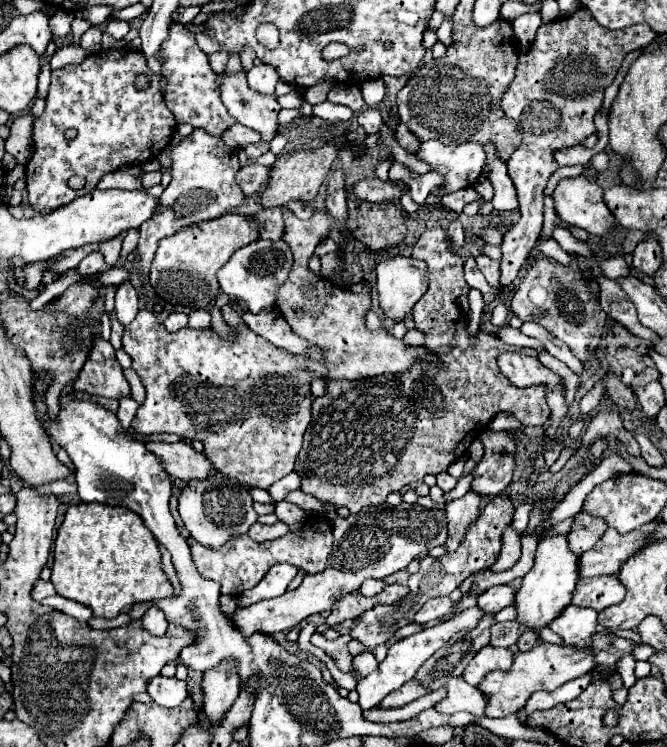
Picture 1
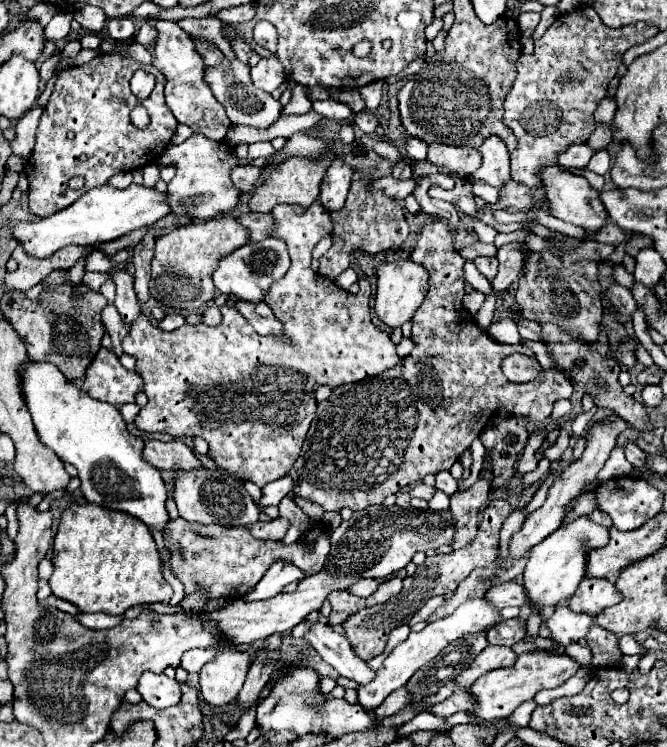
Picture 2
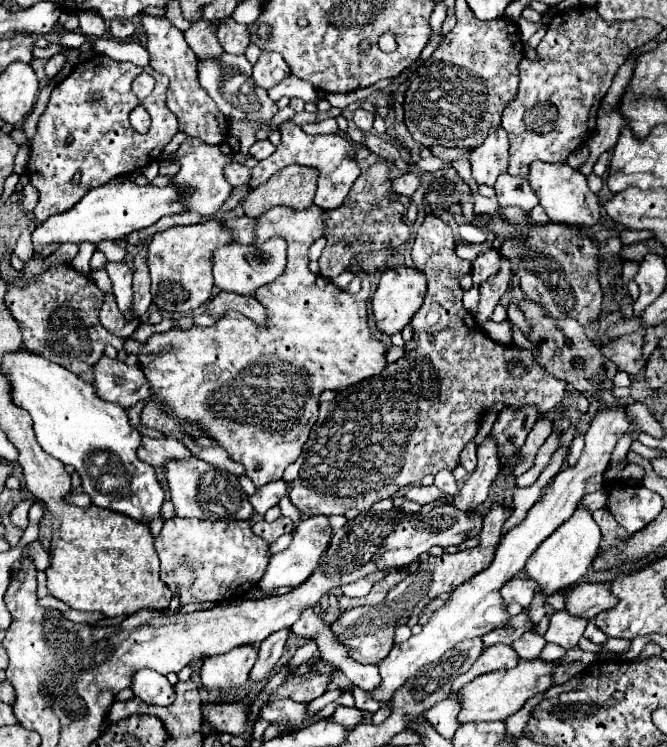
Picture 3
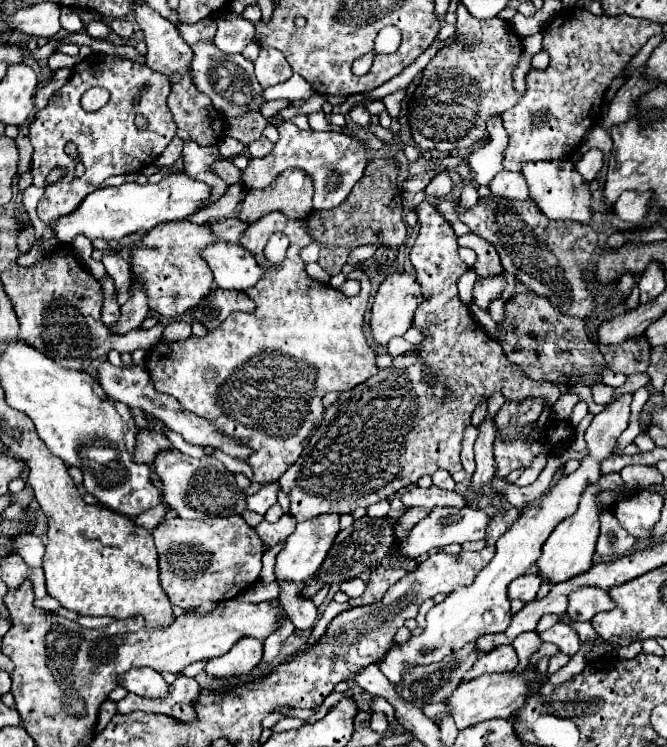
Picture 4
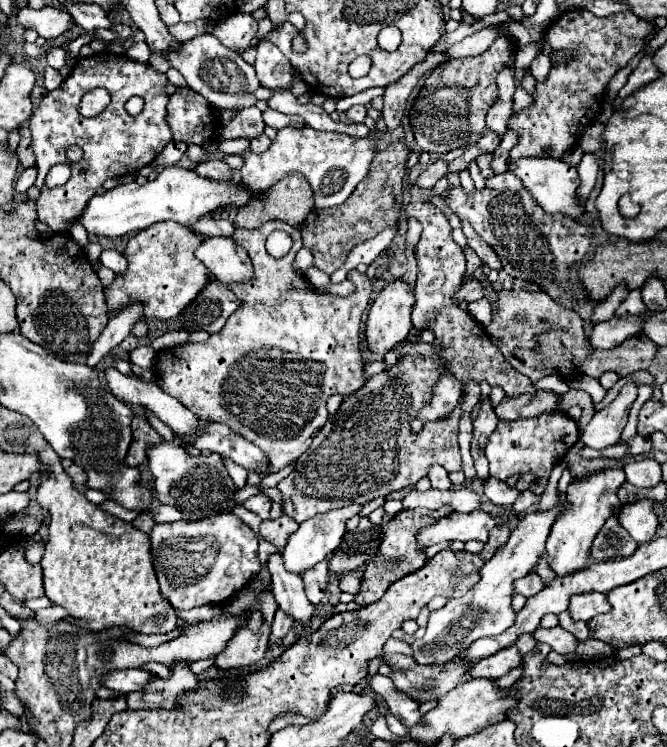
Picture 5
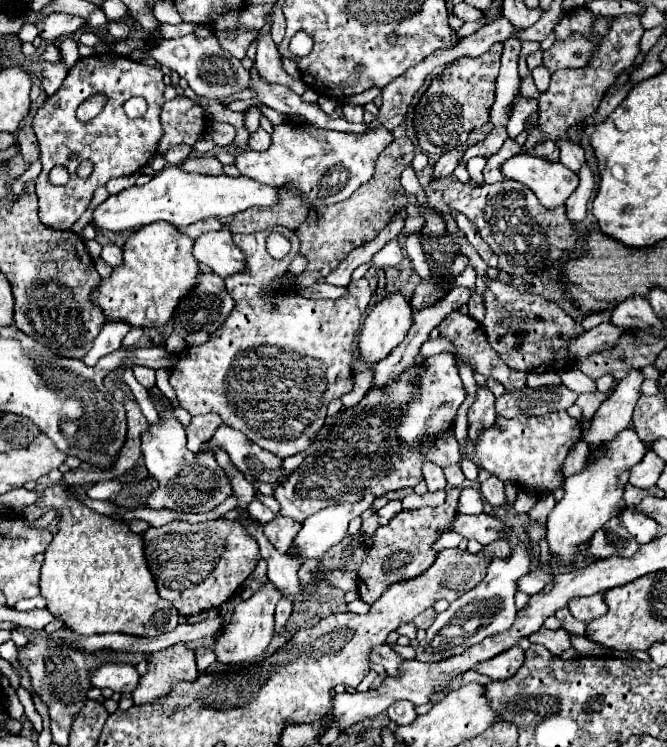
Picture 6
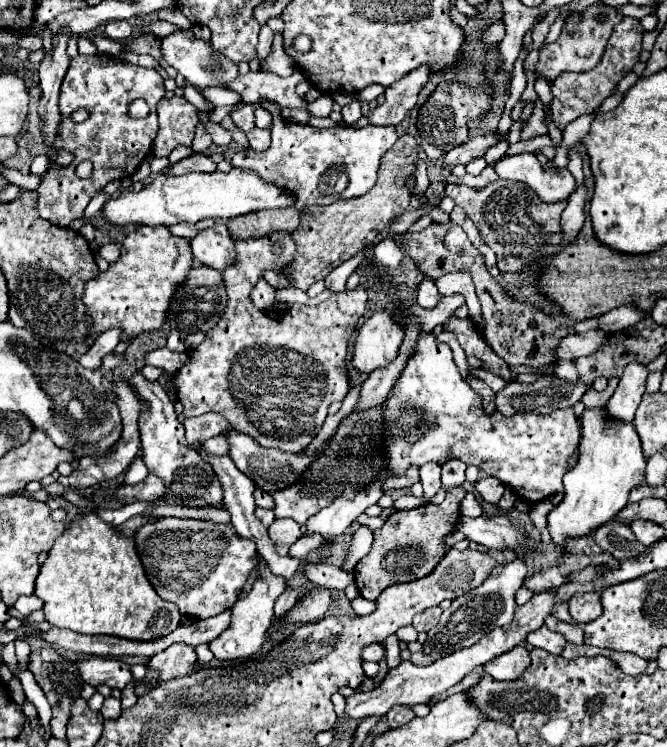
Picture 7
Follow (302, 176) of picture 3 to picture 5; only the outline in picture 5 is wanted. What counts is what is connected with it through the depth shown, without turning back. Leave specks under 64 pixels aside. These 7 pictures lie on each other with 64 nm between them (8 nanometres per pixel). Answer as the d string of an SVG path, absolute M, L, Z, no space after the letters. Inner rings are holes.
M294 174L274 184L260 202L252 200L244 210L240 208L234 218L234 226L254 230L268 220L280 220L290 226L300 226L312 208L312 188L302 176Z

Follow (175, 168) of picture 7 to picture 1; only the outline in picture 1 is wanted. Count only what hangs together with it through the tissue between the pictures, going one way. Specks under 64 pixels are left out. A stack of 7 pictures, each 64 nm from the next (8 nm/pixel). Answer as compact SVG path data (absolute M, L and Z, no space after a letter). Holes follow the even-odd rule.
M246 164L236 172L236 184L242 188L246 196L256 194L268 180L270 170L260 164Z

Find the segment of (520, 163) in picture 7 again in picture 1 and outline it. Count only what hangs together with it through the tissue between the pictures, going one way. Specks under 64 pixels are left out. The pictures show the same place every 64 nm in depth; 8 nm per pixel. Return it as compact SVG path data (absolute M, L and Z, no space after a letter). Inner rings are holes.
M564 178L552 192L558 218L586 230L588 234L604 236L614 228L614 216L602 200L602 188L596 182L578 178Z

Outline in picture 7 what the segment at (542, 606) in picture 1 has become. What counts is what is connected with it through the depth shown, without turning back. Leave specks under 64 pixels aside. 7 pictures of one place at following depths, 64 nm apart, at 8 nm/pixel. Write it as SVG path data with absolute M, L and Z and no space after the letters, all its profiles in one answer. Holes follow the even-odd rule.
M606 406L586 408L580 416L582 438L578 462L564 476L564 500L548 514L548 530L552 542L564 546L568 538L590 536L594 530L610 522L626 504L634 488L644 484L646 460L642 456L640 438L632 422L608 418Z

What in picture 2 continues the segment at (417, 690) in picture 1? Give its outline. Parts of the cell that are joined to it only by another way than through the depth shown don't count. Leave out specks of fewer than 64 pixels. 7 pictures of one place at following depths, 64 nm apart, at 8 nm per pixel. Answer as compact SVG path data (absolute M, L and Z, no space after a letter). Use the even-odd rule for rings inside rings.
M402 687L392 692L374 712L377 718L382 720L397 713L399 709L402 709L410 700L412 700L412 695L405 687Z

